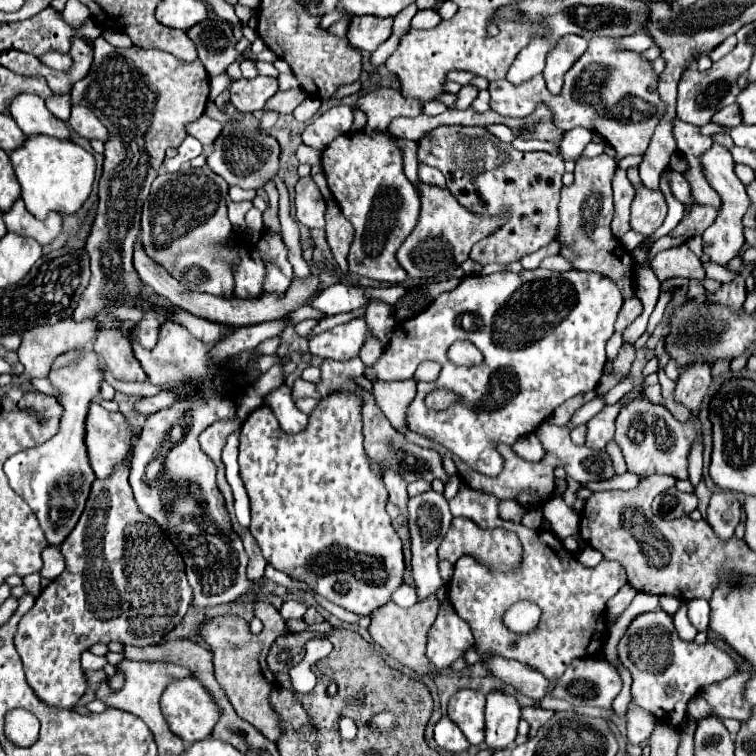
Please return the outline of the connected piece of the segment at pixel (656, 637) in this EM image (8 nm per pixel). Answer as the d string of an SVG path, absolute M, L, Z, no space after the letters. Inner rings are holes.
M662 609L640 613L628 625L618 643L618 657L632 673L632 701L672 727L684 723L686 705L696 691L736 673L736 663L728 653L716 647L716 643L684 643L674 629L672 617Z

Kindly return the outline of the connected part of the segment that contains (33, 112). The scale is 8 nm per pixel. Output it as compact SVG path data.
M20 93L8 103L8 115L16 121L16 125L26 133L44 133L58 139L70 139L70 131L64 121L52 117L44 99L32 93Z

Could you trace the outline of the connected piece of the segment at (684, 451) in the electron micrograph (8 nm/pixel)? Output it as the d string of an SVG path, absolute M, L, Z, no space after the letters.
M630 405L620 411L616 419L614 441L622 449L628 471L638 475L664 473L676 479L688 479L688 455L692 443L700 437L702 423L696 417L696 423L680 423L674 415L662 405Z

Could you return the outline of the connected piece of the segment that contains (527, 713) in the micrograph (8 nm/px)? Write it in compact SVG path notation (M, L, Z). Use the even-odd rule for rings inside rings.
M524 707L524 709L522 709L522 719L526 719L526 721L530 723L530 727L532 727L532 729L530 729L530 737L534 737L536 731L538 731L538 727L544 725L552 715L554 715L553 710Z

